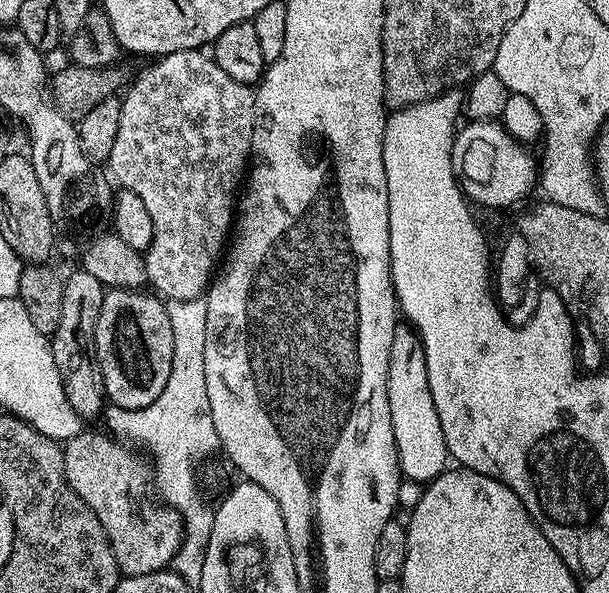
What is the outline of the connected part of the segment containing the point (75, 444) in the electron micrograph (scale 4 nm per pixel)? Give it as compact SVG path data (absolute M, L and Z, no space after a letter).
M82 430L74 438L63 441L64 477L78 498L98 514L98 522L106 530L106 538L124 576L163 572L184 540L182 518L158 499L149 457L100 432Z

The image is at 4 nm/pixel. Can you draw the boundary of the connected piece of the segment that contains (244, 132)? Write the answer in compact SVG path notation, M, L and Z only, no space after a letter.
M204 50L175 52L169 56L159 57L155 62L149 64L152 65L137 78L136 84L129 83L123 93L120 101L122 118L118 118L118 138L114 138L114 150L110 150L110 158L106 164L107 167L112 167L113 173L111 172L111 175L114 180L114 175L116 175L117 181L115 180L115 183L120 188L130 190L134 194L138 194L138 198L142 198L142 203L146 205L146 210L150 214L150 222L154 222L152 244L147 252L143 253L147 283L168 302L173 300L199 300L207 293L214 279L214 273L221 263L222 253L225 251L226 241L230 236L230 229L234 224L234 209L238 204L238 193L241 191L246 169L249 167L248 156L250 160L253 155L252 123L254 122L254 102L256 98L249 85L234 82L234 78L230 78L230 74L226 74L226 70L222 70L222 66L218 66L211 55Z

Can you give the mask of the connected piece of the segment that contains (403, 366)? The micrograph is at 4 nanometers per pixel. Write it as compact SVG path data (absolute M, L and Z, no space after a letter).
M408 326L397 327L394 342L390 346L386 394L390 402L390 426L394 426L394 442L400 463L400 475L405 481L431 482L445 471L450 457L446 438L442 438L442 422L438 422L438 410L434 410L434 398L430 394L430 382L426 378L426 358L420 338Z

